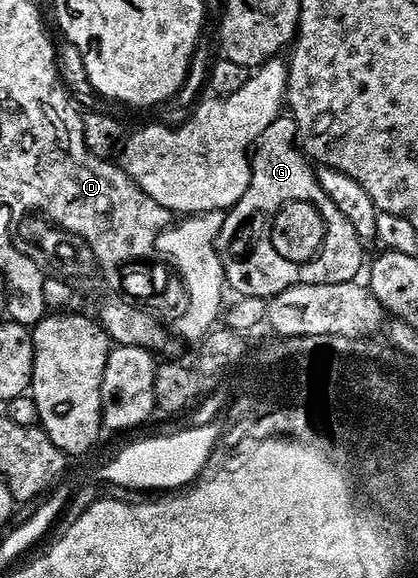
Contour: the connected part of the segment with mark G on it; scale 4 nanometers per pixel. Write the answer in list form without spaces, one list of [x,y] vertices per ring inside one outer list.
[[[279,116],[275,120],[271,120],[271,124],[267,124],[267,128],[263,128],[263,132],[257,137],[251,150],[247,192],[243,192],[243,196],[239,196],[239,200],[229,207],[223,220],[220,235],[225,238],[247,237],[249,239],[255,236],[253,244],[257,244],[257,240],[265,238],[265,222],[267,222],[267,216],[269,216],[269,212],[260,212],[259,209],[271,208],[272,205],[277,205],[277,202],[285,201],[285,198],[312,198],[313,202],[323,208],[322,214],[325,214],[326,221],[330,221],[328,242],[325,243],[324,254],[322,254],[322,258],[318,259],[318,263],[298,268],[289,266],[289,270],[285,270],[285,262],[281,260],[281,256],[275,254],[275,250],[269,250],[269,246],[265,242],[261,244],[261,248],[255,248],[253,256],[247,256],[247,258],[245,256],[235,256],[239,250],[227,249],[227,252],[221,258],[222,270],[225,273],[225,285],[230,291],[231,289],[234,290],[234,295],[242,298],[261,297],[271,299],[279,292],[299,284],[343,284],[344,282],[354,281],[358,277],[356,274],[360,270],[362,273],[363,270],[363,262],[361,266],[363,239],[357,235],[355,228],[351,228],[351,224],[347,224],[347,216],[343,216],[343,212],[339,212],[339,208],[335,208],[335,204],[331,204],[331,200],[327,200],[327,192],[323,192],[323,188],[319,188],[317,170],[314,169],[310,159],[303,153],[295,137],[296,133],[297,125],[293,123],[292,117],[289,116]]]

